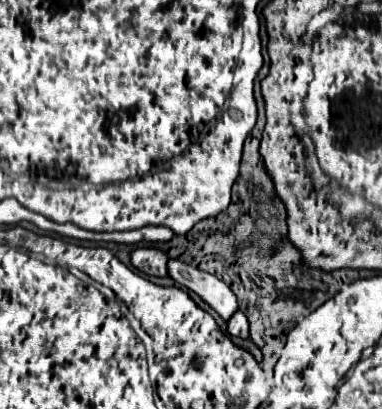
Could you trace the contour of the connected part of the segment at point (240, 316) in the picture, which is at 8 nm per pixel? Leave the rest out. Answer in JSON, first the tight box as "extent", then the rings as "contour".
{"extent":[227,310,249,338],"contour":[[[237,310],[231,320],[227,322],[227,330],[231,336],[241,336],[241,338],[249,338],[249,322],[247,322],[247,316]]]}

